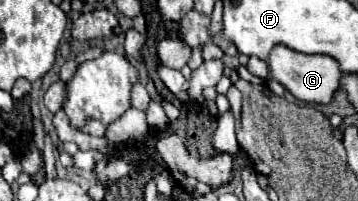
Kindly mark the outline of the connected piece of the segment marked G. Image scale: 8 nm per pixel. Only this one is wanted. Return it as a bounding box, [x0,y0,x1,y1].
[267,45,341,105]

